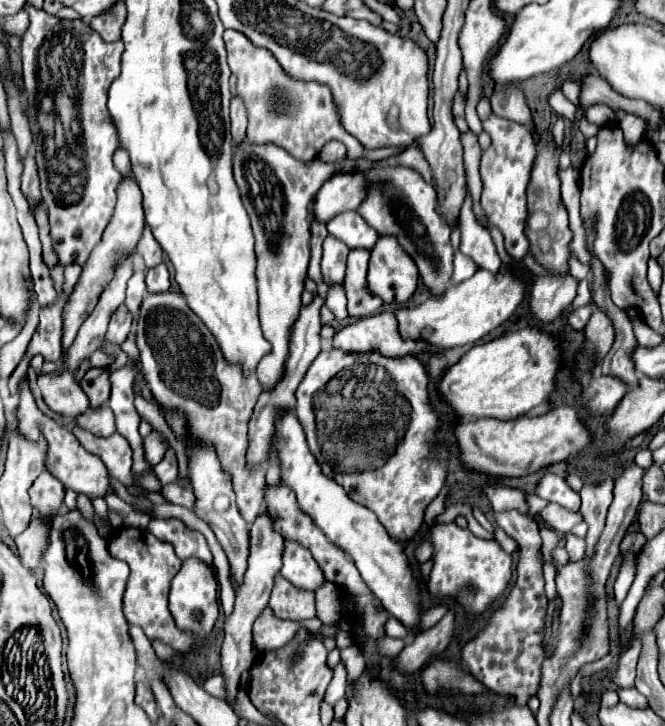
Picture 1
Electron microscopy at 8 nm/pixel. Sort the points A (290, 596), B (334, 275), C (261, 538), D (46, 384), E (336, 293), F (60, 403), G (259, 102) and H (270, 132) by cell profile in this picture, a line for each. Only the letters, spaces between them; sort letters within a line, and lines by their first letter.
A
B
C
D F
E
G H

